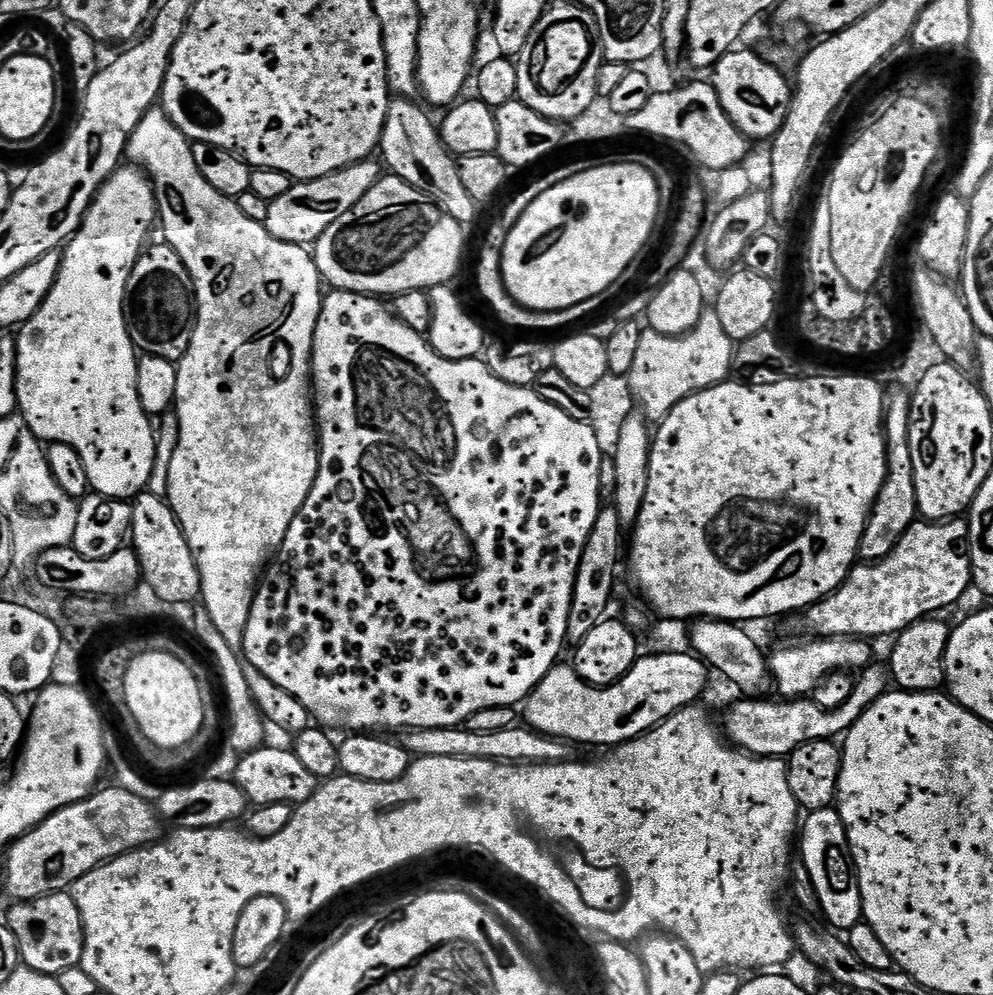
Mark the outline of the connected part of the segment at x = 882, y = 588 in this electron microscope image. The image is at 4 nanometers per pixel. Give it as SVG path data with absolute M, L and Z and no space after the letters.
M957 518L943 522L917 522L902 534L898 546L886 558L875 562L860 562L852 569L852 573L842 582L836 592L831 592L817 604L807 609L803 617L804 624L811 635L816 638L873 638L872 636L895 637L908 625L919 620L940 614L943 608L956 604L972 583L972 558L968 546L967 519Z

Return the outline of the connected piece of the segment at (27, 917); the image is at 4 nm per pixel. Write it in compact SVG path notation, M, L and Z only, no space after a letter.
M55 892L33 900L22 900L11 905L6 923L18 942L22 964L44 975L58 977L71 967L80 967L84 949L82 914L68 892Z

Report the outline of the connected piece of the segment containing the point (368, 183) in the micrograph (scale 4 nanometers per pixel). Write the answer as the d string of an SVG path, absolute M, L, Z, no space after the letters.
M372 158L361 160L359 164L352 164L329 176L293 183L292 188L286 190L286 194L282 194L282 198L269 203L264 227L270 234L274 234L274 238L282 242L315 245L319 236L326 234L326 230L330 230L330 226L334 226L334 222L342 218L342 214L358 206L358 202L362 202L365 194L380 179L382 168L377 161L377 165L374 161Z

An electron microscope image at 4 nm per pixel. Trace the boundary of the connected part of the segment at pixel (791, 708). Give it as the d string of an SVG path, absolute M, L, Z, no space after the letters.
M873 662L855 677L855 682L850 698L837 708L822 706L814 698L740 698L724 716L723 735L749 756L773 758L787 758L795 748L806 742L835 741L850 731L854 722L858 722L858 718L862 718L862 714L866 714L866 710L889 691L890 672L885 665L883 668L879 662Z

